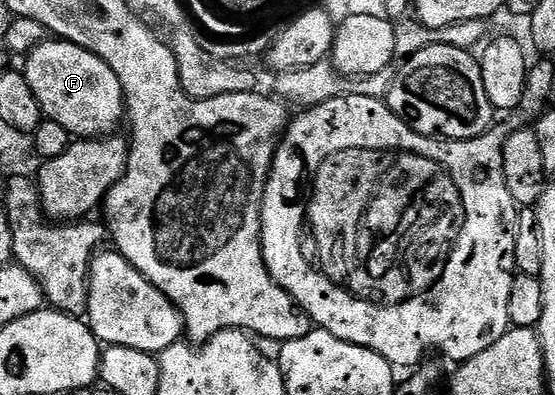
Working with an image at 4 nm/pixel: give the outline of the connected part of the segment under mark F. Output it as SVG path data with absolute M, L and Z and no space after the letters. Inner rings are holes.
M44 40L26 55L25 62L29 88L33 88L33 96L37 96L37 104L41 104L46 121L61 124L61 128L65 128L79 140L111 136L118 131L115 129L118 128L119 121L124 121L125 118L125 99L121 80L117 80L113 68L109 68L105 60L72 42Z

